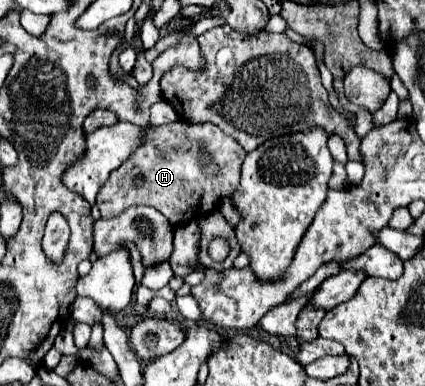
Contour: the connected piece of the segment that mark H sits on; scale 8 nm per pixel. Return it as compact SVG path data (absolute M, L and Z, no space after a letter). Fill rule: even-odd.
M175 121L161 127L149 127L145 141L127 157L127 161L121 163L119 169L111 171L107 183L99 189L97 195L97 207L101 211L103 219L111 219L119 215L125 207L131 205L149 205L161 211L171 225L185 225L191 219L199 219L201 215L207 215L215 211L221 197L229 197L231 191L235 191L235 185L239 185L239 165L245 159L243 147L235 143L229 135L223 135L219 127L211 123L199 123L191 125L187 121ZM199 139L207 143L207 151L211 151L211 157L215 159L219 167L219 175L215 179L207 179L203 171L199 171L197 163L197 145ZM141 177L141 185L135 185L135 179Z

